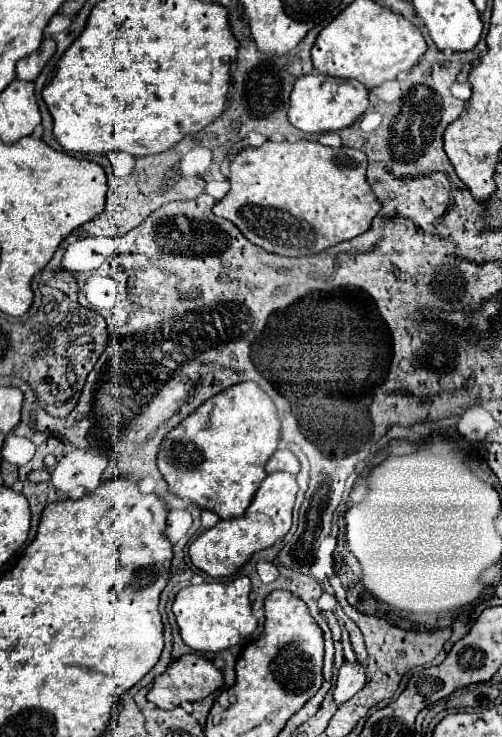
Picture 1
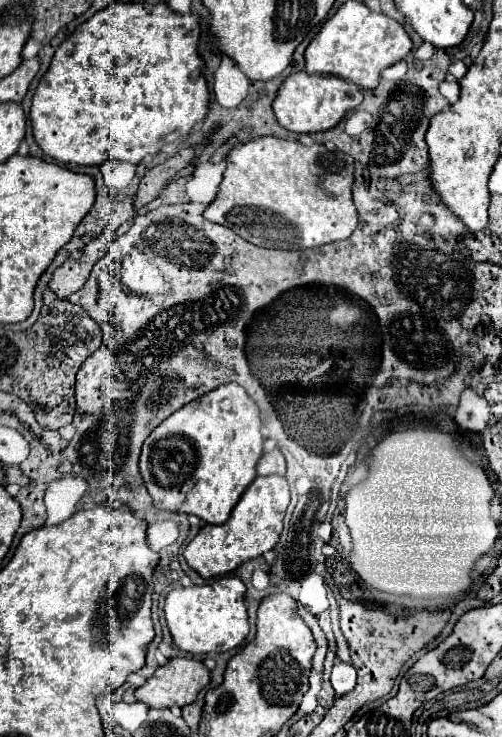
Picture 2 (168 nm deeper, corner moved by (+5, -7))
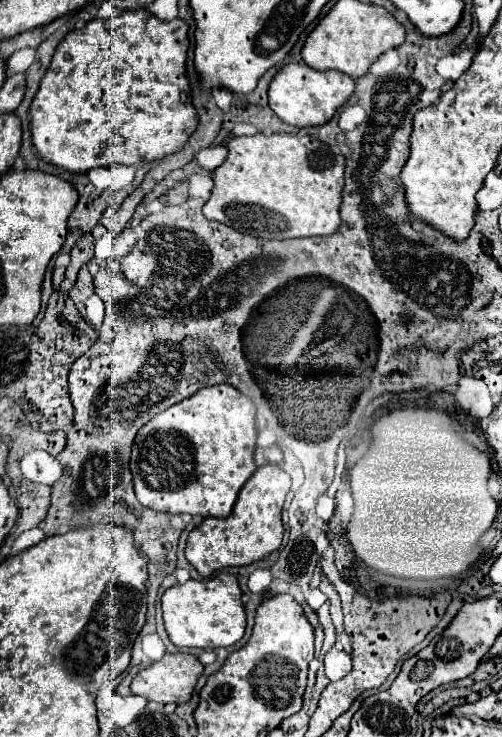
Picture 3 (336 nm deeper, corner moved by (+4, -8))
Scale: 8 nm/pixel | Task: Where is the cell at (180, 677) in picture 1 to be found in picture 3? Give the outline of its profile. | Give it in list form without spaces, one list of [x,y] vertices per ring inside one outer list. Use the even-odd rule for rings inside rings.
[[[164,654],[162,660],[140,670],[130,688],[134,694],[154,702],[188,702],[204,666],[192,654]]]

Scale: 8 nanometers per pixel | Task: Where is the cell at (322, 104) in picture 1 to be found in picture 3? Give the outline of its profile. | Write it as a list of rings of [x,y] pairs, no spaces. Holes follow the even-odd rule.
[[[290,62],[282,66],[272,78],[270,88],[268,88],[268,104],[284,122],[298,126],[298,128],[306,128],[306,126],[326,124],[334,116],[334,112],[344,102],[348,102],[352,92],[354,92],[354,80],[346,76],[344,72],[336,72],[336,70],[320,72],[320,70],[306,66],[304,62],[300,64]]]

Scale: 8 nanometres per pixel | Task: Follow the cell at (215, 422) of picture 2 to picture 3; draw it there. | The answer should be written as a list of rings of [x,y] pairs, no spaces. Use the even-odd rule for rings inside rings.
[[[230,384],[206,386],[150,420],[132,444],[130,472],[142,506],[170,514],[226,518],[244,482],[254,474],[256,408]]]

